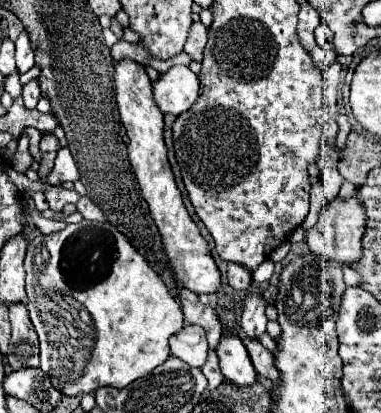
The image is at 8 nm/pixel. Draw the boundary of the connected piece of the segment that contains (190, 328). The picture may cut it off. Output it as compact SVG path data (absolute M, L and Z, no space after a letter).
M185 325L177 335L169 337L171 355L183 359L191 367L201 367L207 357L205 331L197 325Z

